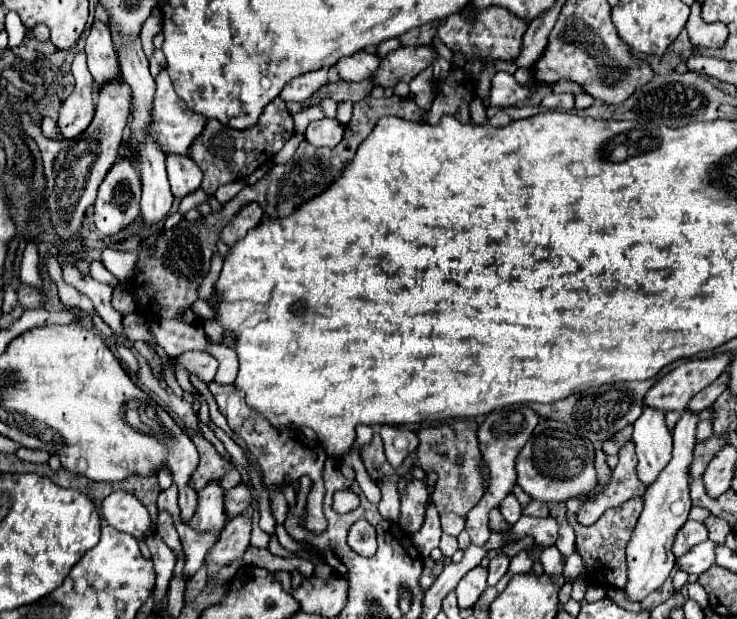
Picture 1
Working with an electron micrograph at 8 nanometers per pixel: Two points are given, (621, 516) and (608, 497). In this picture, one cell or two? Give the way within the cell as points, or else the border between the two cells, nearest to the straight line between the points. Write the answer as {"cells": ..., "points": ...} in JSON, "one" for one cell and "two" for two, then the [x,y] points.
{"cells":"two","points":[[577,521],[580,522],[580,525],[592,526],[605,513],[605,510],[616,508],[629,500],[629,498],[635,496],[643,497]]}

